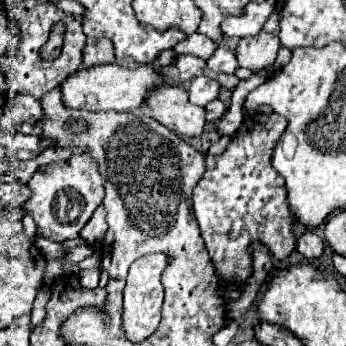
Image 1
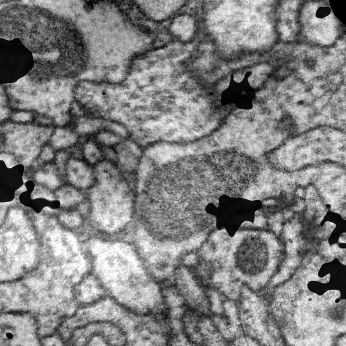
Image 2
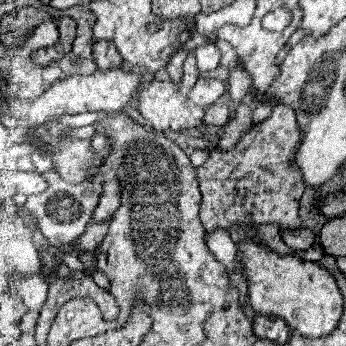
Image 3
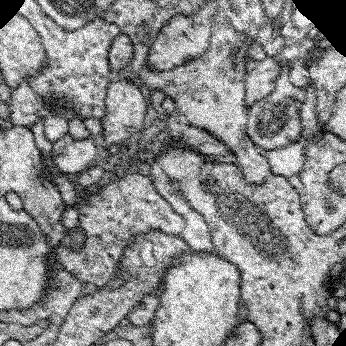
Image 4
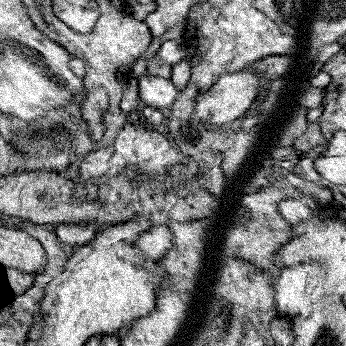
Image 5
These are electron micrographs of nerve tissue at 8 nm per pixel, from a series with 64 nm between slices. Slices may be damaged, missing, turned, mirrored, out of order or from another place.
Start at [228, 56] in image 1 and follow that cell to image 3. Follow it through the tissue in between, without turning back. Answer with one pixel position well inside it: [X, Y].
[207, 57]

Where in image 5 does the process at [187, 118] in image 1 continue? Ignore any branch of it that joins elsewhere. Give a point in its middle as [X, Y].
[227, 97]

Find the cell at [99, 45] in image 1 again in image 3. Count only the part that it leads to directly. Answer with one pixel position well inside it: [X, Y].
[105, 54]

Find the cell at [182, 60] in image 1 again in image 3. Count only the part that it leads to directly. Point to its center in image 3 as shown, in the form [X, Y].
[191, 72]

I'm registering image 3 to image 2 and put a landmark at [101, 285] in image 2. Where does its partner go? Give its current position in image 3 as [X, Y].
[102, 65]

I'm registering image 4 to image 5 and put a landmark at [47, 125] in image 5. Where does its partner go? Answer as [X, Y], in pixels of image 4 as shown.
[41, 283]

